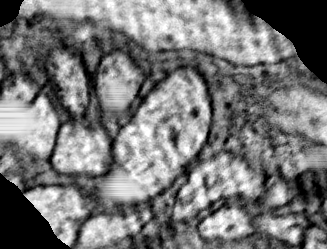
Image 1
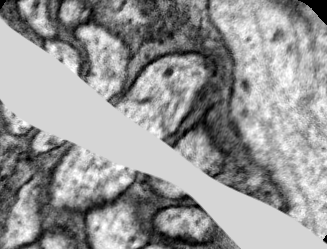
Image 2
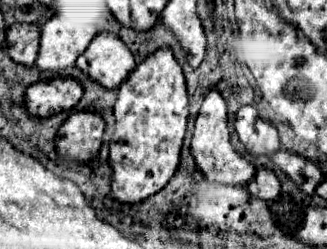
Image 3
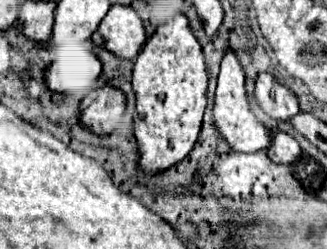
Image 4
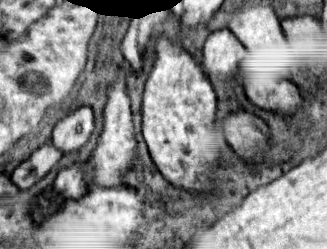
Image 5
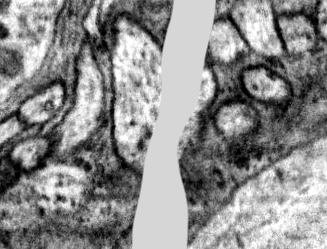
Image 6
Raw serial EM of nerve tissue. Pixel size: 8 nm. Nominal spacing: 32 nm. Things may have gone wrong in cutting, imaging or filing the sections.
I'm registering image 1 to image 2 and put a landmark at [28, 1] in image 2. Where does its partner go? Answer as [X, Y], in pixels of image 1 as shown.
[295, 234]

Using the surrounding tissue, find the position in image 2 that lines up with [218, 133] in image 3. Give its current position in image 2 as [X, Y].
[94, 80]

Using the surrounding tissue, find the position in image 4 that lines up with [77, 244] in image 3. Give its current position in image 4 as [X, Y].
[101, 221]

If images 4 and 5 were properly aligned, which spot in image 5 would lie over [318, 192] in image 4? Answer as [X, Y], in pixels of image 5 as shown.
[37, 228]

